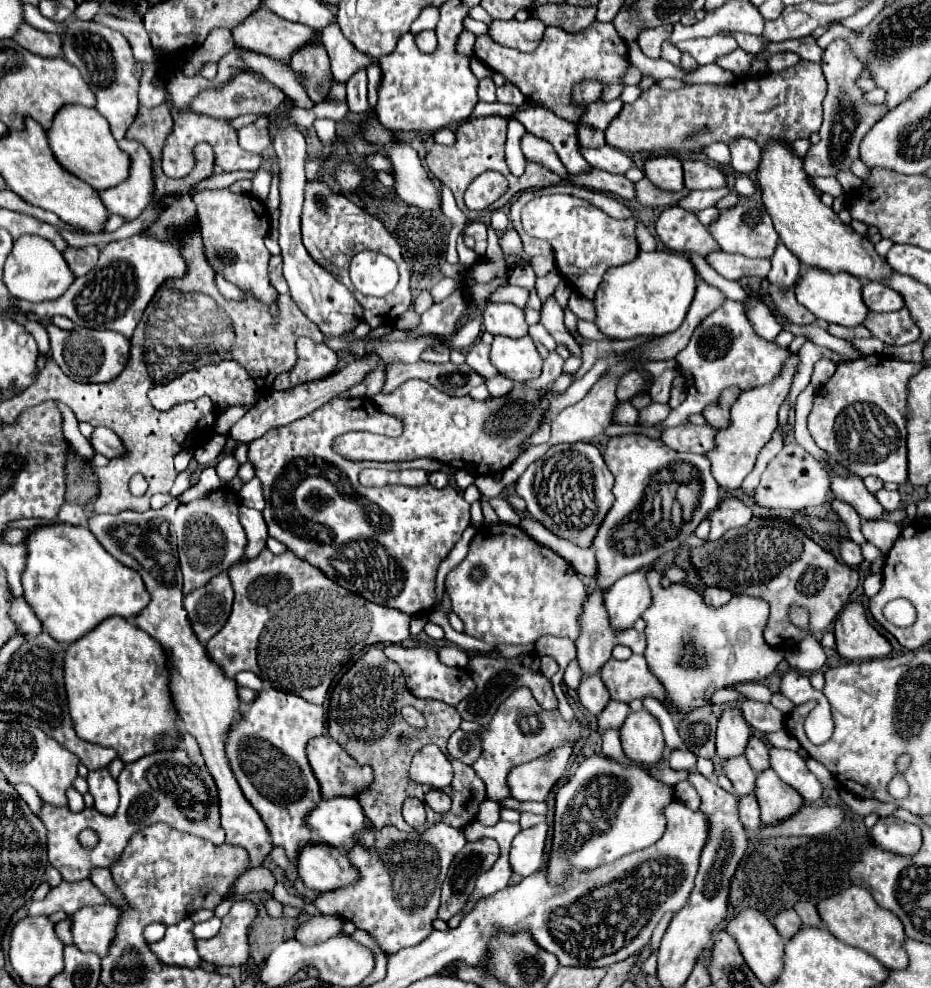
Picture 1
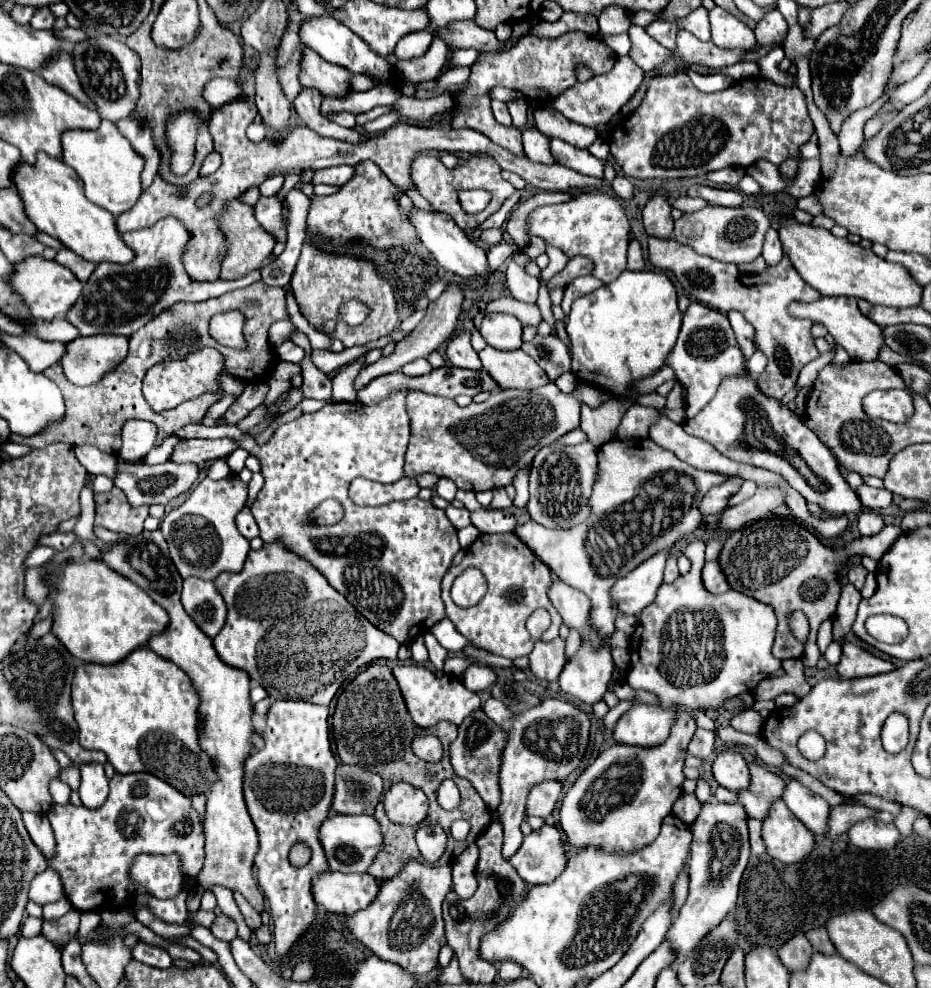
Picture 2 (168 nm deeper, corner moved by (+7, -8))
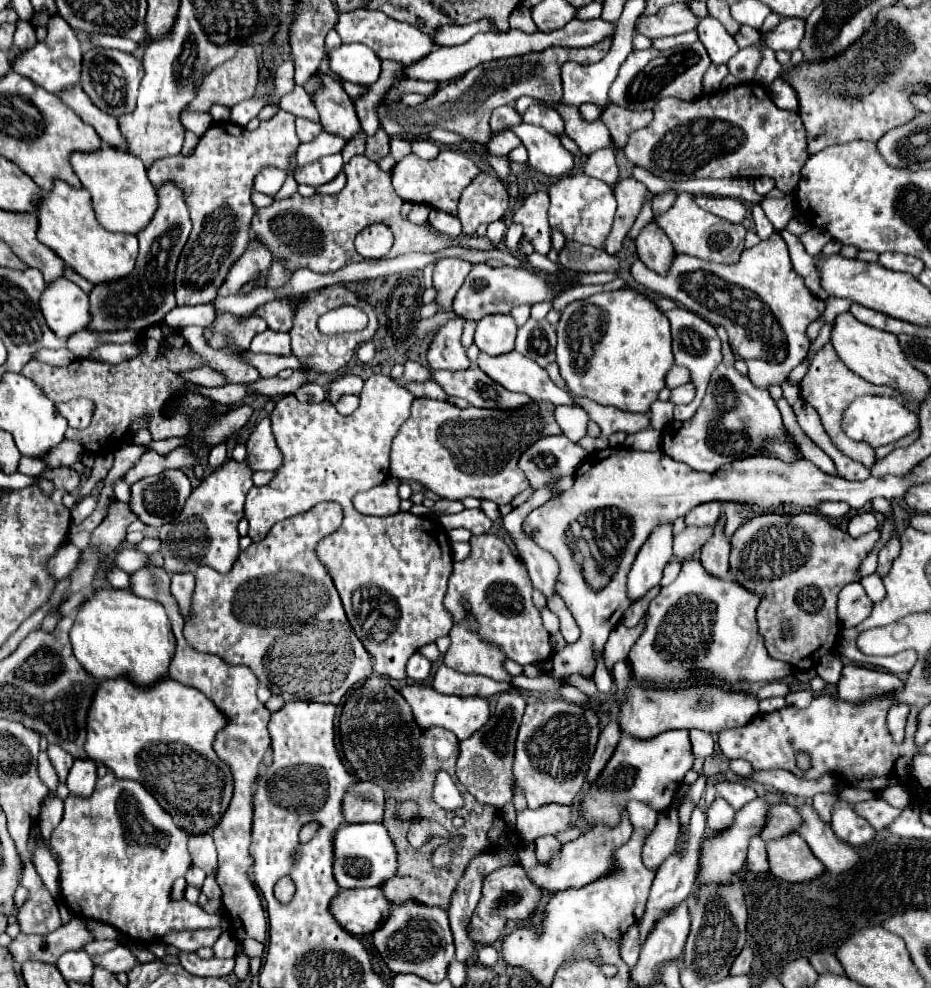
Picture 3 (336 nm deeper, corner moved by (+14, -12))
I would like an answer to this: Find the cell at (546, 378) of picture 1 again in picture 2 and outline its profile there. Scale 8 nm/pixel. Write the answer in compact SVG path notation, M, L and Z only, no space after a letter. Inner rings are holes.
M536 335L530 343L524 343L522 349L538 361L538 365L544 369L544 373L556 381L562 373L570 371L570 355L566 345L558 337L540 337Z

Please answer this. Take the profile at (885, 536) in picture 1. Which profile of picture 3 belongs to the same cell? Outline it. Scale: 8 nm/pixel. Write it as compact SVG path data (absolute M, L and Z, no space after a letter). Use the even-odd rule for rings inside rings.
M859 513L849 521L847 531L851 537L861 537L873 529L877 529L877 519L873 517L873 513Z

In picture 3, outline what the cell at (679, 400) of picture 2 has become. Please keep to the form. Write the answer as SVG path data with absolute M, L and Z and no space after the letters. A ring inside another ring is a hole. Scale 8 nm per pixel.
M689 382L671 390L670 401L675 405L688 404L695 397L695 387Z

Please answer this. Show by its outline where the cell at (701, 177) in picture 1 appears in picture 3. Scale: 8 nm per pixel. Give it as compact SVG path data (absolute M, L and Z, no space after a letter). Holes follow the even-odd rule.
M697 197L697 205L709 213L715 213L717 217L731 221L731 223L743 223L747 209L741 199L729 199L729 197Z

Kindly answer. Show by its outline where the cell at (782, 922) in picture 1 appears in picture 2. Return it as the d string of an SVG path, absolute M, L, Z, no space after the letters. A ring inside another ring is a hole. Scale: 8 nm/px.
M796 933L784 945L778 947L778 957L790 971L796 971L796 969L804 969L804 965L808 965L808 957L812 955L812 951L814 949L812 949L810 941L802 933Z

